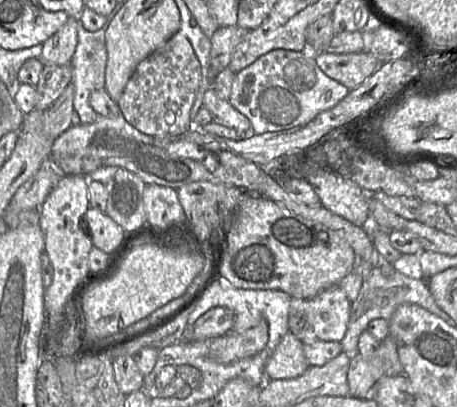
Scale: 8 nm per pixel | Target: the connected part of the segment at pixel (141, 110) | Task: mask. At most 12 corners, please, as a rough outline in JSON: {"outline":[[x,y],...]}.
{"outline":[[178,31],[138,64],[117,104],[154,138],[193,128],[200,62]]}

